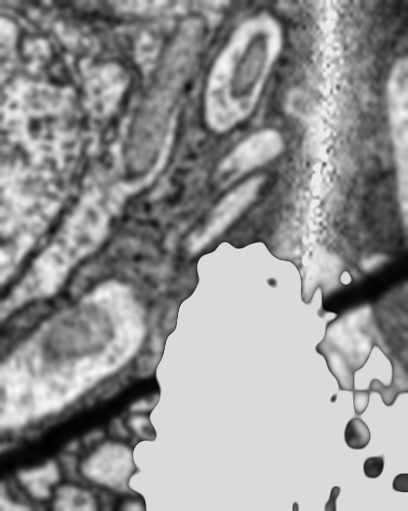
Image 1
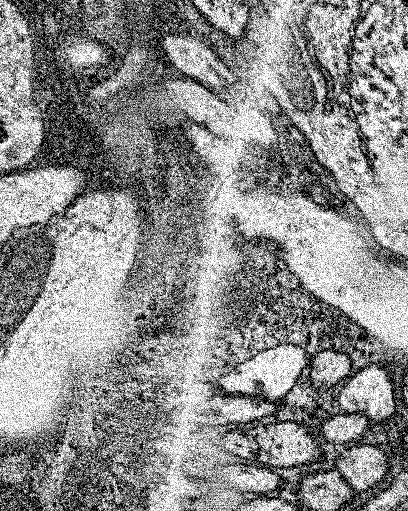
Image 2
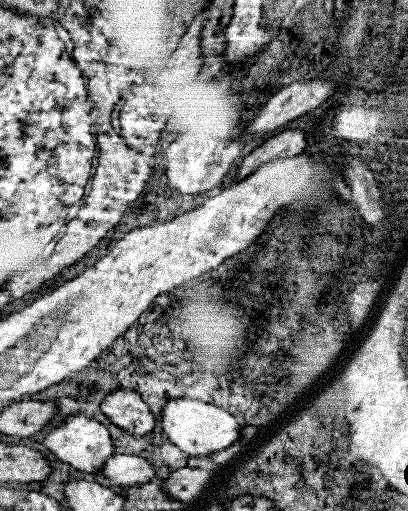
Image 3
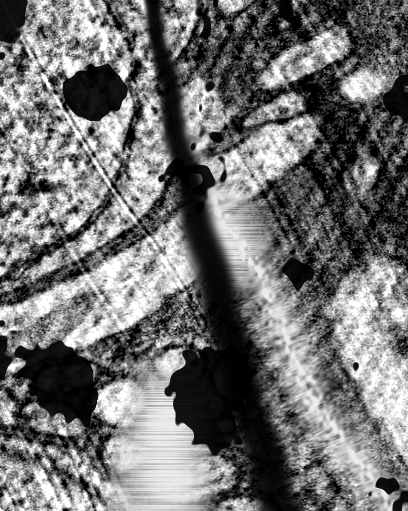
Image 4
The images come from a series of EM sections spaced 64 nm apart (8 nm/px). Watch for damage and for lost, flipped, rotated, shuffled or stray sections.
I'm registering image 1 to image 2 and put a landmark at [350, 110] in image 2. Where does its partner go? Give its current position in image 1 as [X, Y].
[85, 156]

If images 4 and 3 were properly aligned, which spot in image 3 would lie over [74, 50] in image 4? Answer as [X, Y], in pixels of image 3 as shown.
[34, 89]

